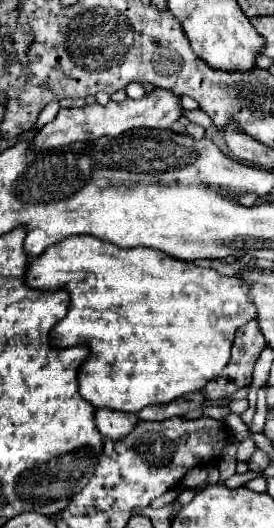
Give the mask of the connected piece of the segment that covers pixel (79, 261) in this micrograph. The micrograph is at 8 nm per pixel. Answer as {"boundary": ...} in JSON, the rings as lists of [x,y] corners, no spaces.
{"boundary":[[[68,237],[68,241],[60,241],[60,245],[54,245],[52,249],[48,249],[48,253],[42,253],[40,257],[30,259],[26,283],[36,287],[36,289],[48,289],[48,291],[66,289],[66,291],[70,291],[70,309],[68,309],[66,319],[62,319],[56,325],[56,329],[52,329],[52,345],[56,343],[60,347],[68,347],[68,345],[76,345],[76,341],[88,341],[90,355],[78,373],[80,395],[88,403],[92,403],[94,407],[108,407],[108,409],[118,409],[118,411],[138,413],[140,409],[144,409],[148,405],[166,405],[166,403],[170,403],[182,395],[202,391],[206,387],[206,383],[216,379],[220,375],[220,371],[228,365],[230,347],[232,347],[236,331],[240,327],[240,317],[256,319],[256,307],[248,299],[250,285],[242,277],[222,275],[222,273],[208,269],[208,267],[198,267],[194,263],[176,261],[174,257],[168,257],[166,253],[160,253],[156,249],[128,249],[128,251],[126,249],[124,251],[112,249],[112,245],[104,245],[104,241],[96,241],[94,237]]]}

